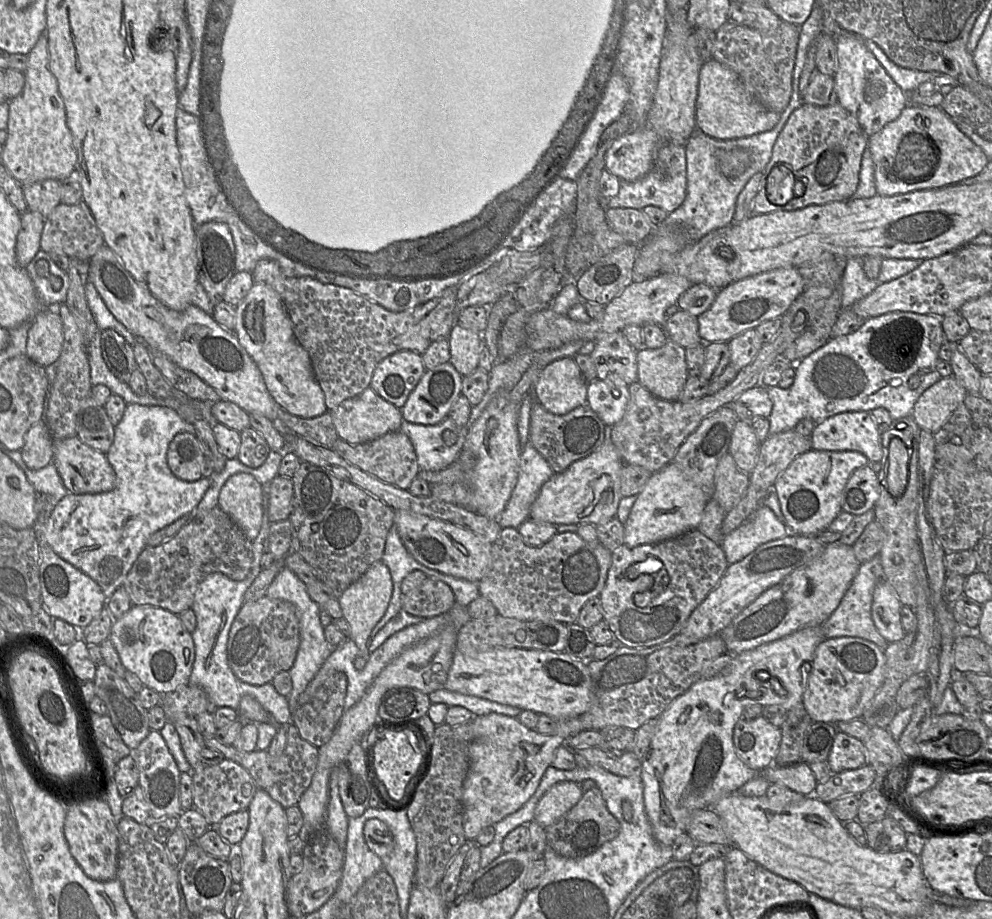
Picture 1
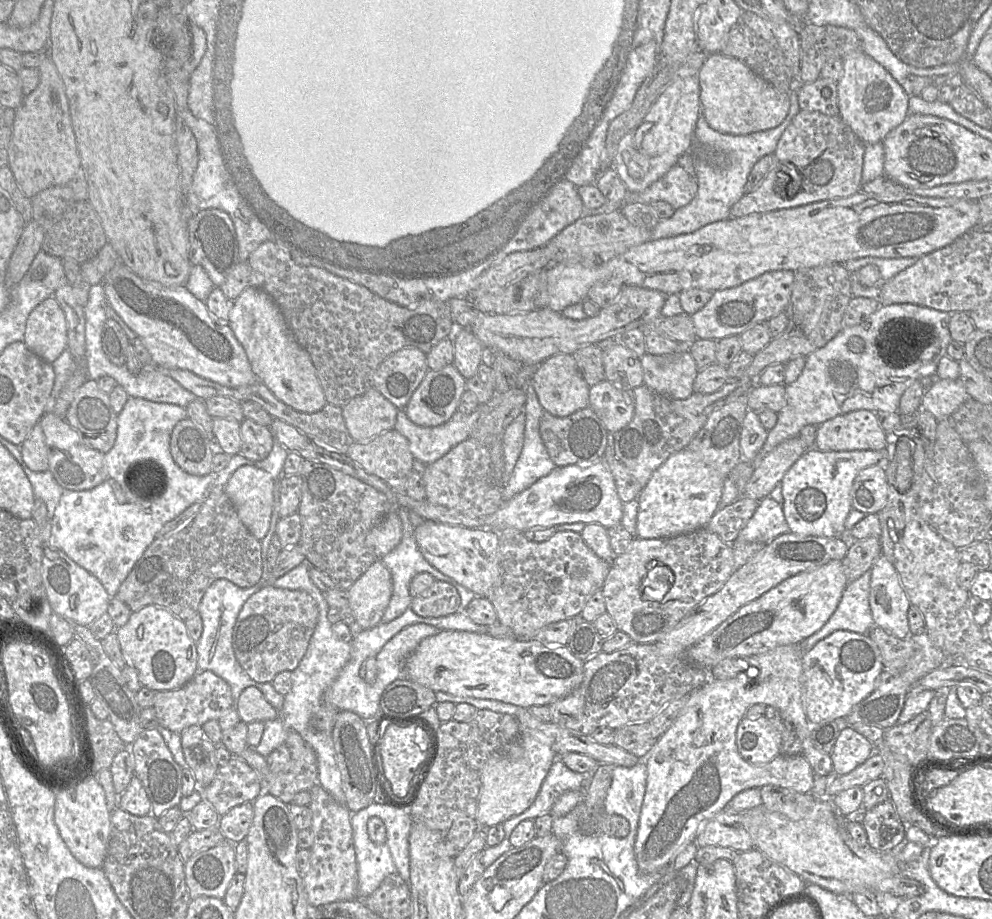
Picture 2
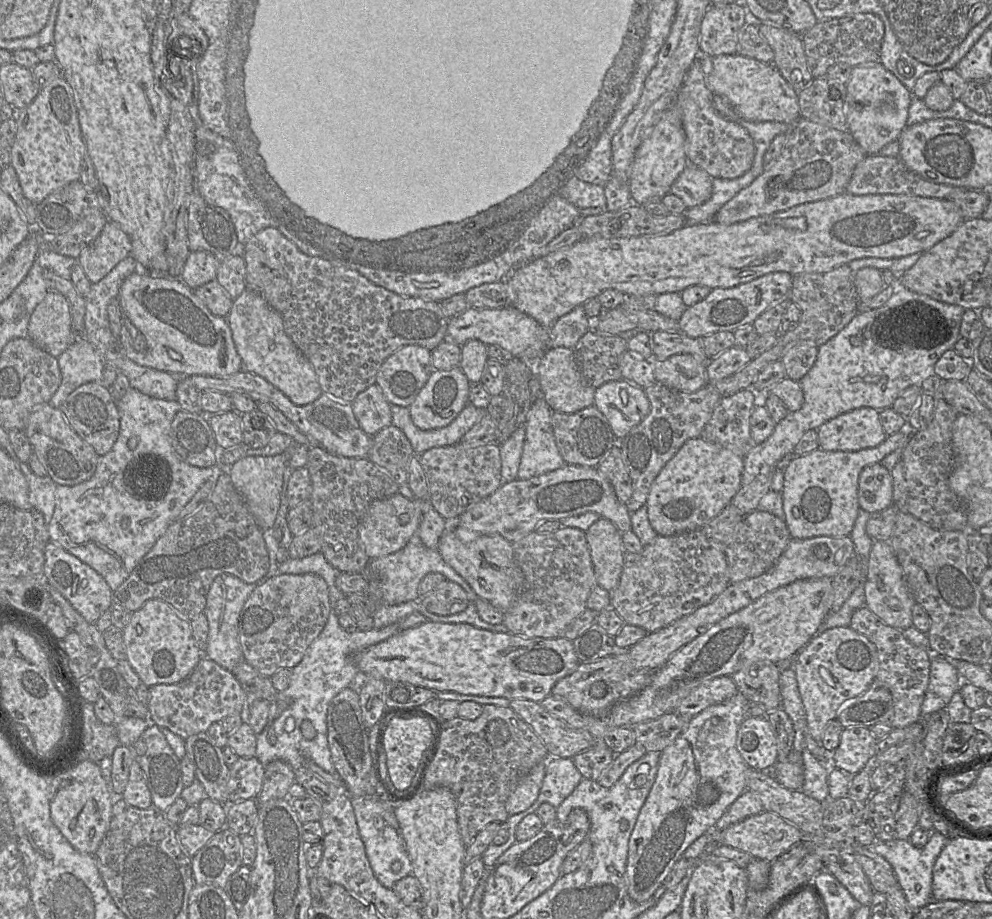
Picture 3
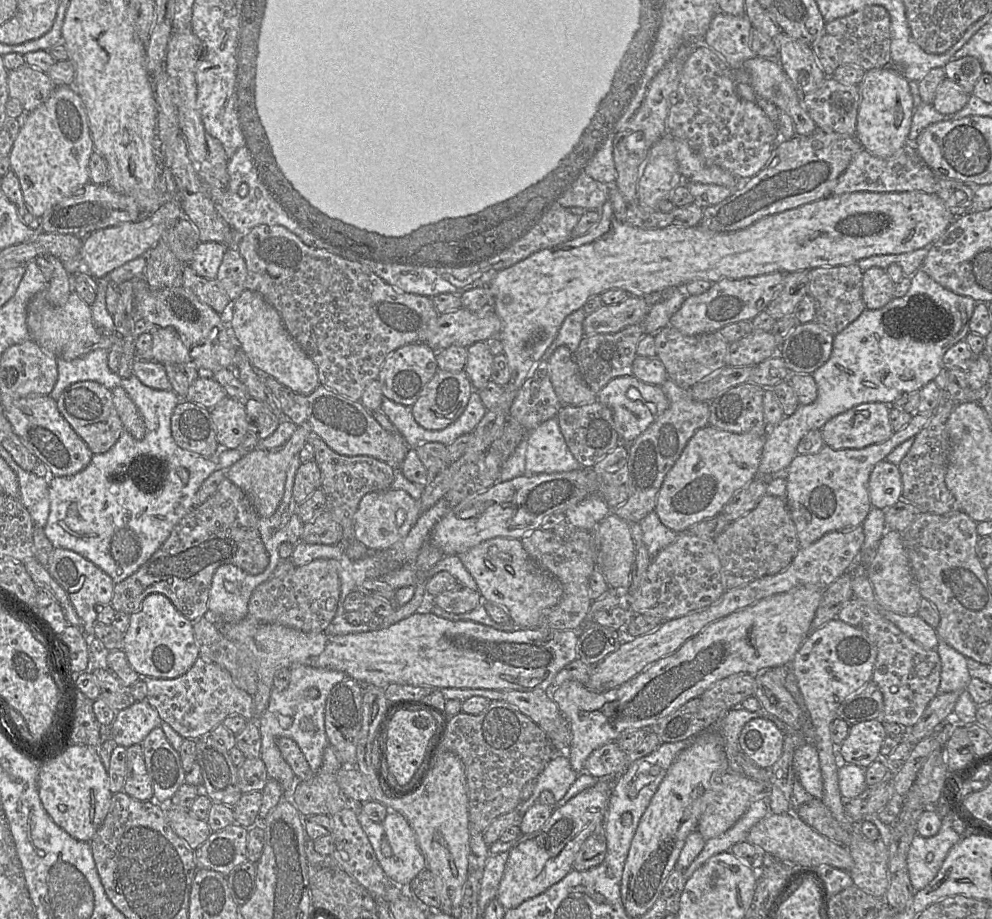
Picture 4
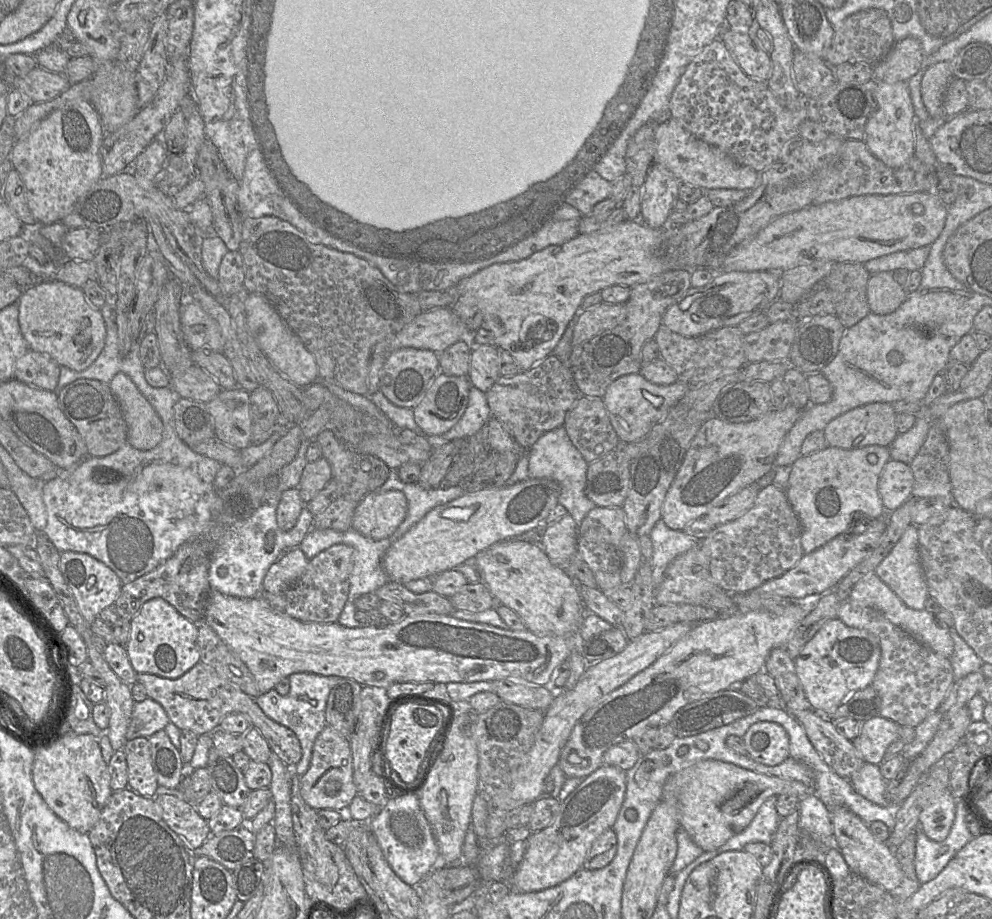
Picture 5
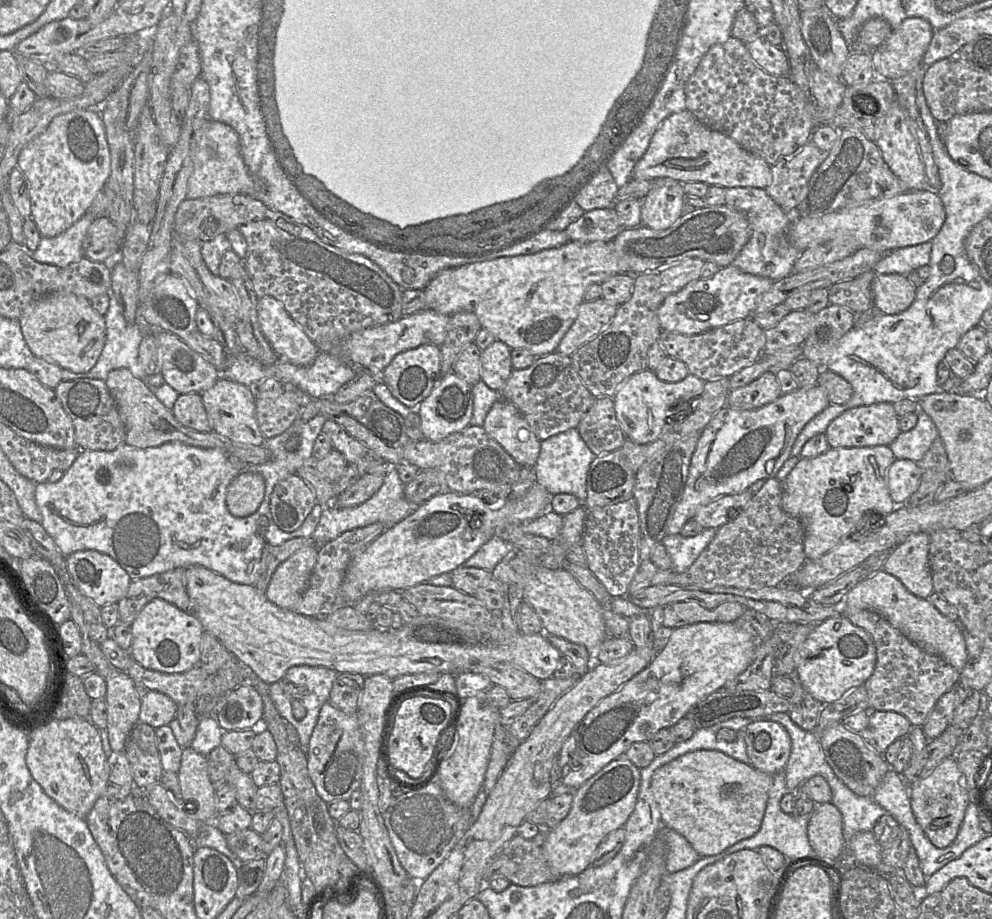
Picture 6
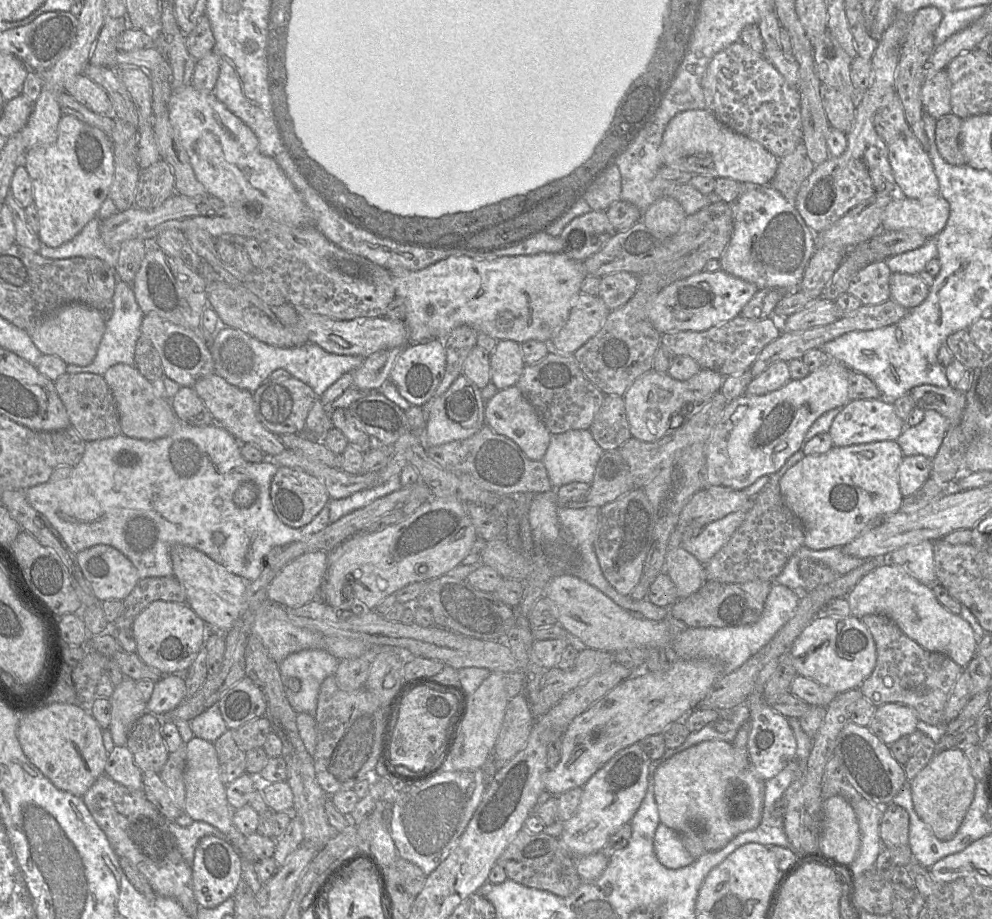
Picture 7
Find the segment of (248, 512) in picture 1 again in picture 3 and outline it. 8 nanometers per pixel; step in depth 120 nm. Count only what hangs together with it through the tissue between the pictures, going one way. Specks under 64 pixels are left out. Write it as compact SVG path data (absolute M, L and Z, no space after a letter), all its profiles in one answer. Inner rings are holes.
M293 443L283 453L275 456L246 456L236 461L231 467L228 467L227 473L231 478L233 486L243 497L250 513L255 518L258 526L262 530L270 528L277 517L280 506L280 494L283 485L283 475L287 465L290 465L290 459L295 451L296 445Z

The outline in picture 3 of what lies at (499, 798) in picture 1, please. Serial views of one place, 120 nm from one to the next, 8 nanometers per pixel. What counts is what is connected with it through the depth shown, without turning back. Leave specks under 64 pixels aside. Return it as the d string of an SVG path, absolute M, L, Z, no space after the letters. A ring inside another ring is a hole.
M546 762L537 764L516 784L508 796L505 808L509 815L528 809L537 799L546 771Z

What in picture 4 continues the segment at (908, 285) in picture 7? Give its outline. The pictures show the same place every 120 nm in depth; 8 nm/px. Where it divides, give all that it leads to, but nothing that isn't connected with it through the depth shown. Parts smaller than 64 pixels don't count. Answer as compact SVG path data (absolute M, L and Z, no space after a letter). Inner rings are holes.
M872 267L863 272L862 298L867 309L879 309L894 298L895 283L886 269Z

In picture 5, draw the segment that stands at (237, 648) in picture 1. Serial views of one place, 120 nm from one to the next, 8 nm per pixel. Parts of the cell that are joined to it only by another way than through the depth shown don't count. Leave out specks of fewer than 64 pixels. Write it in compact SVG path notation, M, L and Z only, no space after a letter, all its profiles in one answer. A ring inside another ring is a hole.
M336 544L318 553L311 559L298 580L280 593L261 590L259 597L272 609L305 622L336 622L347 601L350 575L353 569L353 548Z

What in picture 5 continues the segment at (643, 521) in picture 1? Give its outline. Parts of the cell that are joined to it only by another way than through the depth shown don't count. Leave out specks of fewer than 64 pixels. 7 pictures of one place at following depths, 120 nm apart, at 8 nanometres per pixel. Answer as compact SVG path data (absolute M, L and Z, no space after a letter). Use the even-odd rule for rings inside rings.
M790 404L782 410L772 409L758 419L741 423L710 416L691 441L667 491L662 506L666 525L671 529L684 530L691 521L704 516L723 499L774 469L778 449L802 410Z

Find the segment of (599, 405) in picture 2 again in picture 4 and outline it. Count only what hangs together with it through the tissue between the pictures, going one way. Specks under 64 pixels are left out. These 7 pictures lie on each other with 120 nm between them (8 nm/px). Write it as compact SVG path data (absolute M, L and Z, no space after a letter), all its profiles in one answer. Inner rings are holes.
M633 375L616 377L610 380L597 394L597 401L612 412L616 432L623 444L634 441L669 406L668 398L661 385L642 382ZM630 387L636 388L643 398L641 400L630 400L626 396Z

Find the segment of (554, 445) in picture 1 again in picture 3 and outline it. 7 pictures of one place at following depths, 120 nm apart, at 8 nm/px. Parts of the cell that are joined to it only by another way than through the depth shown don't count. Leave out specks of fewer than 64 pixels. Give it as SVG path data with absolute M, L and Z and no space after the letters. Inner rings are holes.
M590 406L573 414L553 412L551 422L557 448L568 465L597 467L613 446L614 434L606 417Z

